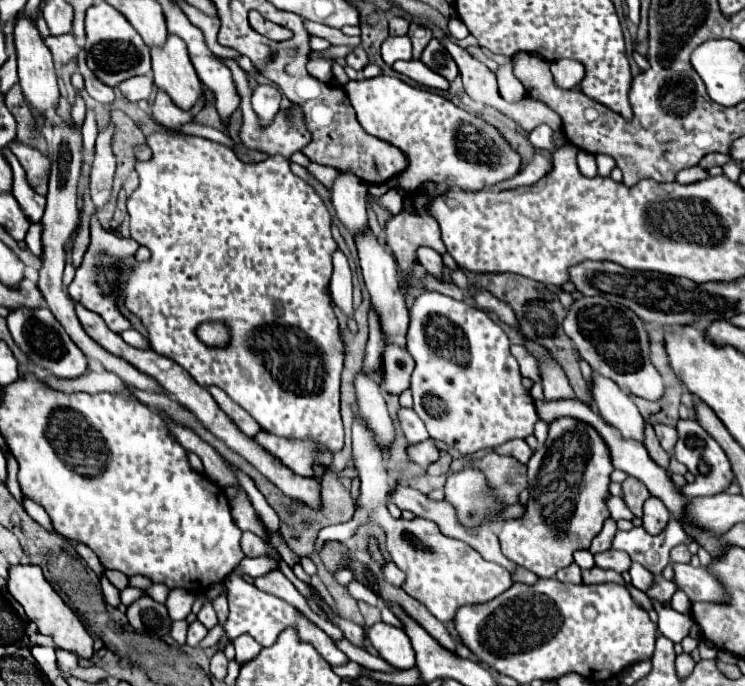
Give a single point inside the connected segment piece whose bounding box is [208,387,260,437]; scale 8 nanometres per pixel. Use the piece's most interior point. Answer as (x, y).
(248, 426)

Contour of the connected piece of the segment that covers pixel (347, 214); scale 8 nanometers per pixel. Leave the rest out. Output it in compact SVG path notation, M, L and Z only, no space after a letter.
M340 171L330 187L330 201L334 205L336 217L352 231L364 231L368 227L366 205L368 205L368 185L358 179L352 171Z

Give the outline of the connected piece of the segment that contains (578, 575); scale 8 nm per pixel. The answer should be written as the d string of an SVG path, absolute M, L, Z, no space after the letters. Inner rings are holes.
M572 563L570 567L558 571L556 577L558 577L560 581L566 581L566 583L582 583L582 571L580 571L580 567L578 567L576 563Z

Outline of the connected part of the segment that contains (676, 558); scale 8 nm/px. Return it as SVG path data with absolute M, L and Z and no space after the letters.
M686 543L676 545L676 547L672 549L672 553L670 553L670 561L672 561L672 563L690 563L690 557L692 557L692 555L690 555Z

